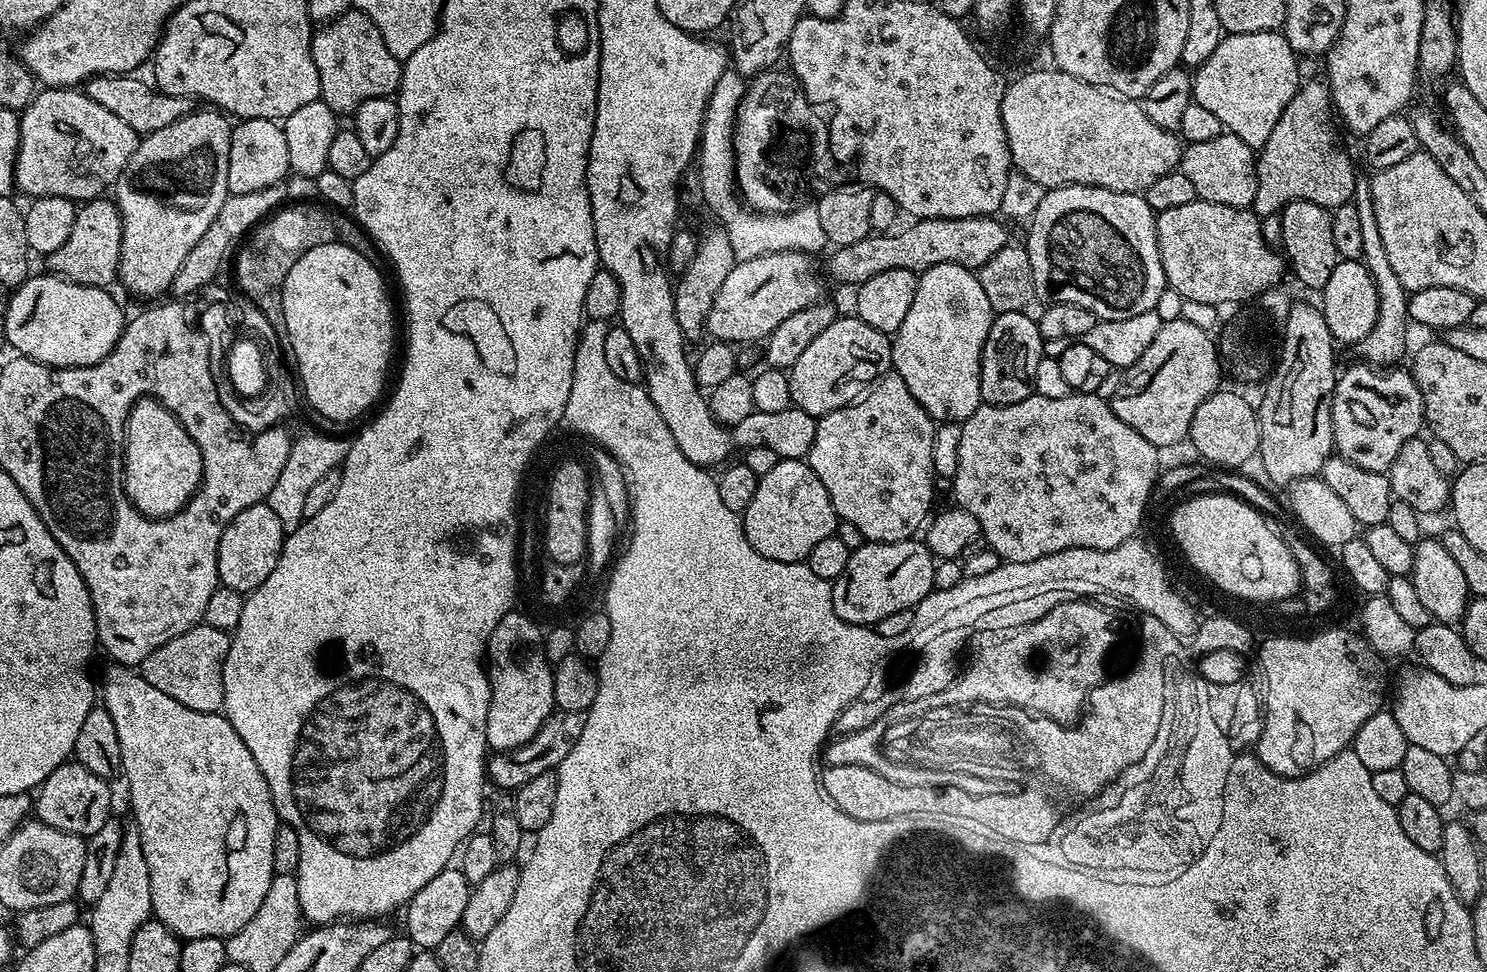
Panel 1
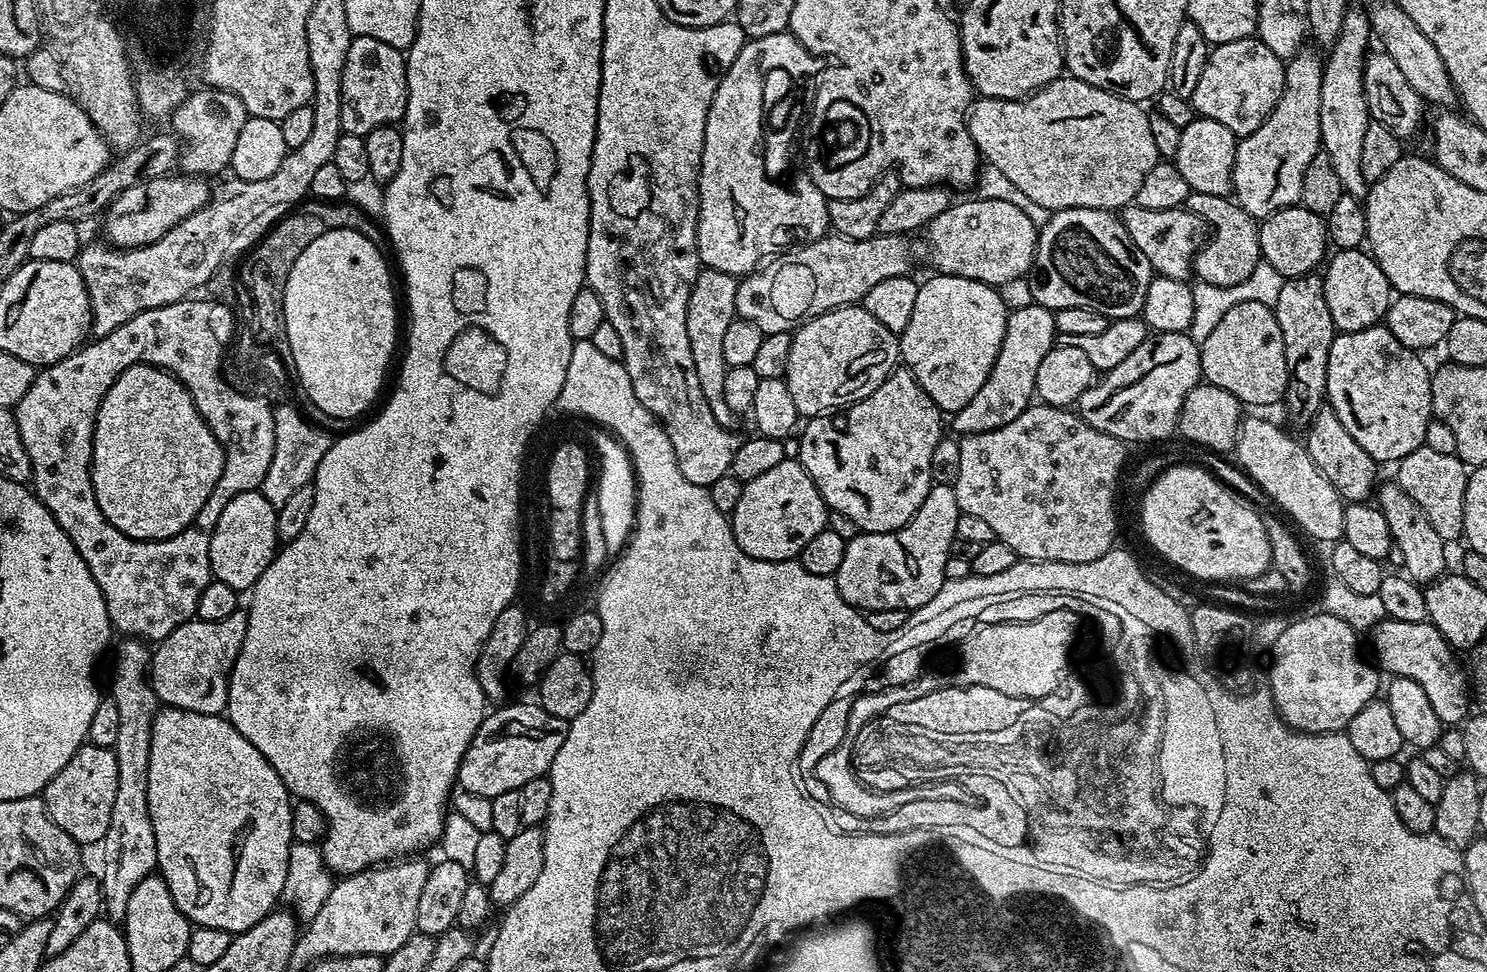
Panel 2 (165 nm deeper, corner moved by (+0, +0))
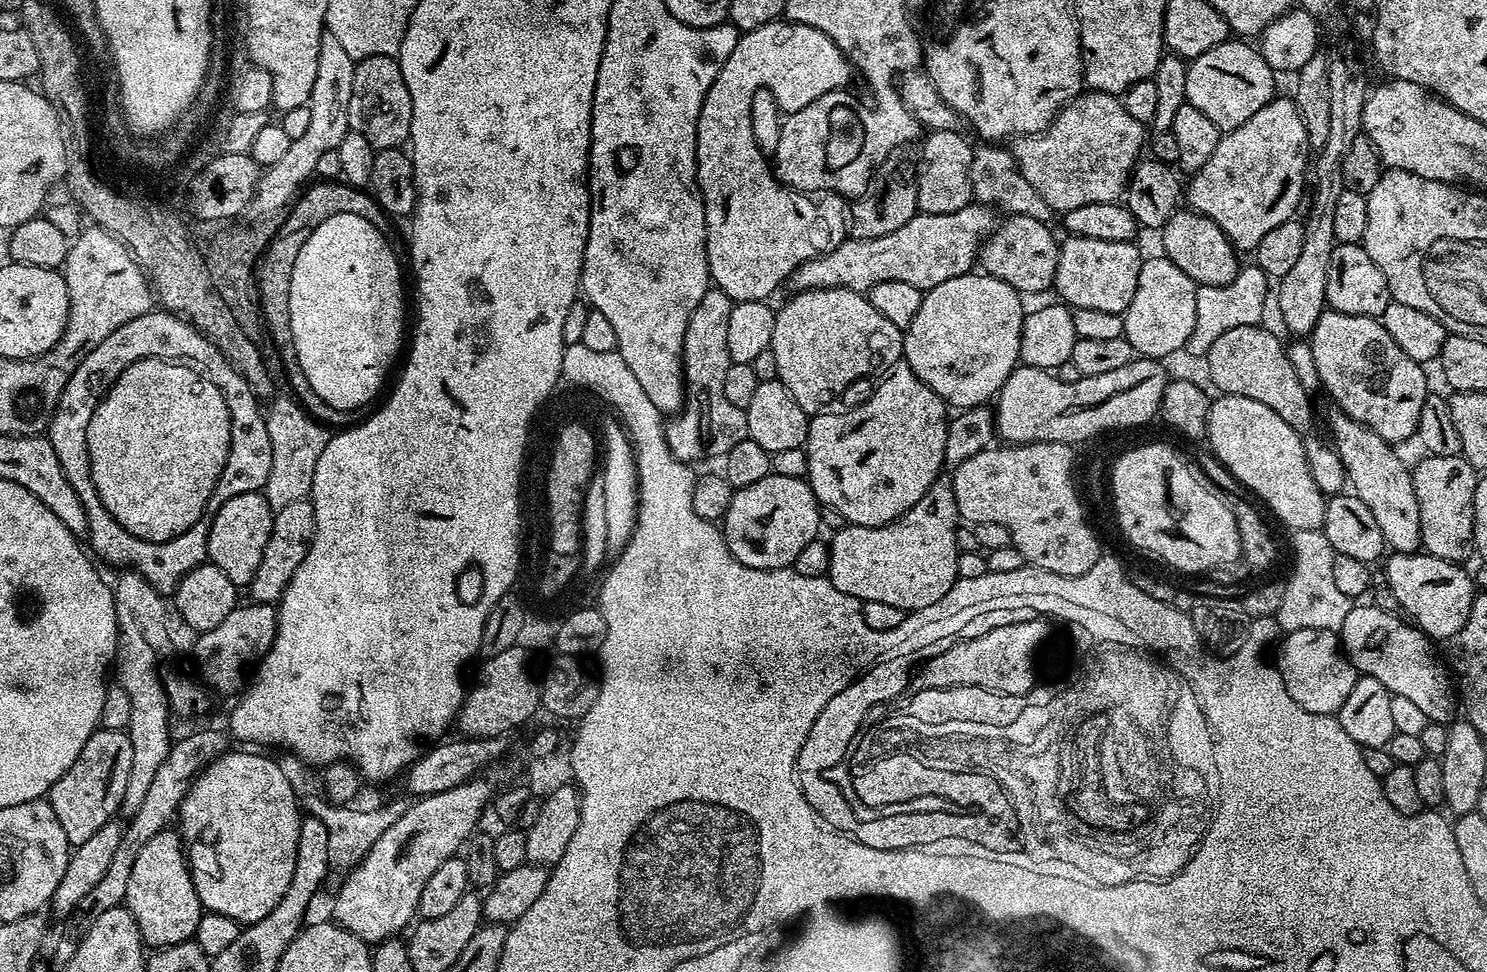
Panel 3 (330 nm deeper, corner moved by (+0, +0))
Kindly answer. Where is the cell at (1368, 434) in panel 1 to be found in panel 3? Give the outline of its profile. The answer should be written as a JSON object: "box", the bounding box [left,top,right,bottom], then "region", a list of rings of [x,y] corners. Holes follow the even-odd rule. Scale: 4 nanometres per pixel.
{"box":[1310,310,1430,446],"region":[[[1326,310],[1320,315],[1310,334],[1310,343],[1323,391],[1328,391],[1340,403],[1337,404],[1339,411],[1354,418],[1354,422],[1362,422],[1393,446],[1416,435],[1418,414],[1422,414],[1422,406],[1430,395],[1428,380],[1424,377],[1425,369],[1414,362],[1414,358],[1406,358],[1406,354],[1398,350],[1398,342],[1394,342],[1394,338],[1386,334],[1383,323],[1377,317]]]}

